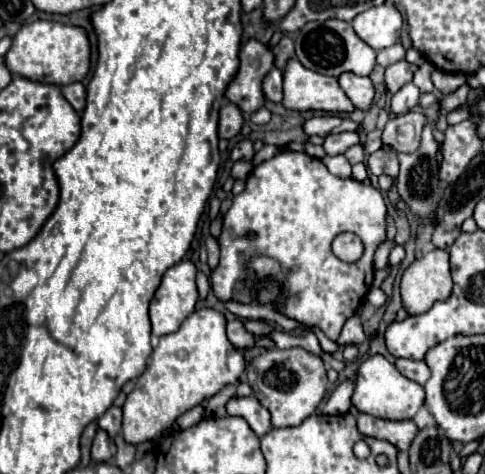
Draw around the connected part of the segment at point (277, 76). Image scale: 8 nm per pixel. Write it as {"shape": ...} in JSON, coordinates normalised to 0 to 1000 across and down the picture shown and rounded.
{"shape":[[[561,146],[540,171],[540,188],[544,188],[544,200],[553,213],[577,217],[581,213],[581,150]]]}

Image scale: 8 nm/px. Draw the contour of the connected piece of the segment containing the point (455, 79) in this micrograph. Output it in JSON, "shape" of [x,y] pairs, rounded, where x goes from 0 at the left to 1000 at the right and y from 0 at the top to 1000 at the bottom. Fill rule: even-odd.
{"shape":[[[895,150],[895,154],[891,154],[891,175],[895,175],[895,184],[899,184],[911,200],[924,200],[924,196],[940,192],[940,188],[953,184],[961,171],[963,167],[957,154],[915,154],[915,150]]]}

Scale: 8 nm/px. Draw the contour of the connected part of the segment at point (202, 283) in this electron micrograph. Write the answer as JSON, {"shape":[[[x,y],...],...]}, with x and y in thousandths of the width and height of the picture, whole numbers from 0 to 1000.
{"shape":[[[414,572],[406,574],[404,601],[414,633],[423,631],[435,610],[431,586]]]}

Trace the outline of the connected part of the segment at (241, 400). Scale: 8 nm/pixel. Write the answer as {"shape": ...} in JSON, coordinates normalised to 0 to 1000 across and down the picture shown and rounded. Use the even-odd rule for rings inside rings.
{"shape":[[[515,833],[515,838],[474,838],[470,850],[466,850],[466,867],[470,867],[470,876],[503,880],[532,922],[540,922],[561,901],[553,863],[540,859],[536,846],[524,833]]]}

